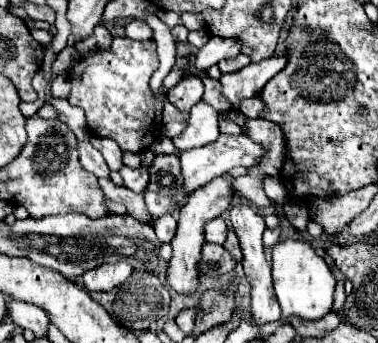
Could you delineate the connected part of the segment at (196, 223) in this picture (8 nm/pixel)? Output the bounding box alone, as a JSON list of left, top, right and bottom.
[168,175,234,293]

